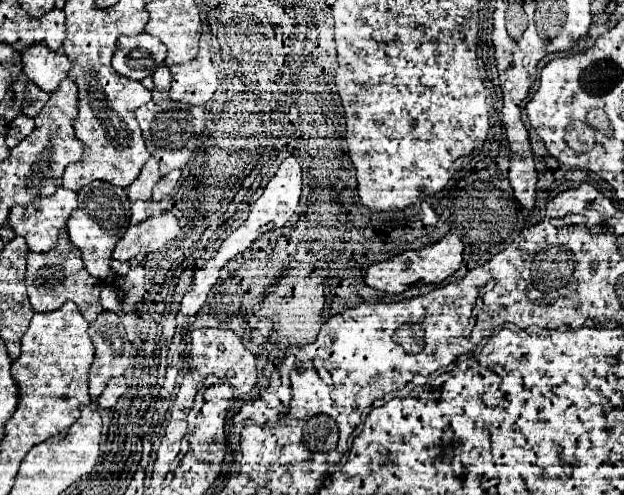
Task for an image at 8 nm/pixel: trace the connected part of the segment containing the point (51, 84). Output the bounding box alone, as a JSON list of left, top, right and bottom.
[22,43,72,93]

